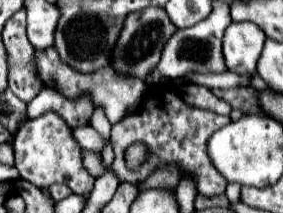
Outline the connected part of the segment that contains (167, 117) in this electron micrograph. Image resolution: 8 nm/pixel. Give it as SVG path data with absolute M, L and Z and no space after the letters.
M160 89L160 91L152 91L142 109L124 117L120 123L112 125L112 137L110 137L110 143L112 143L112 149L114 149L114 161L112 165L104 165L102 163L102 153L100 151L88 151L84 149L82 151L82 165L86 167L86 171L92 175L92 177L100 177L108 171L112 171L118 181L122 183L128 183L128 169L124 165L124 149L134 143L134 141L142 141L148 145L148 149L152 151L152 157L150 157L150 165L144 165L140 171L136 171L136 185L144 183L148 179L148 175L152 175L156 169L160 169L162 165L176 165L182 173L182 177L192 177L196 181L196 189L198 189L198 195L204 195L204 197L216 197L216 195L222 195L224 189L226 189L226 181L224 177L220 177L220 173L216 173L216 169L212 169L212 163L208 161L208 155L204 153L206 149L206 141L208 137L218 131L220 127L228 125L230 123L230 117L224 117L224 115L218 115L214 111L206 111L206 109L200 109L200 107L194 107L194 105L188 105L184 101L184 97L174 91L174 89Z

